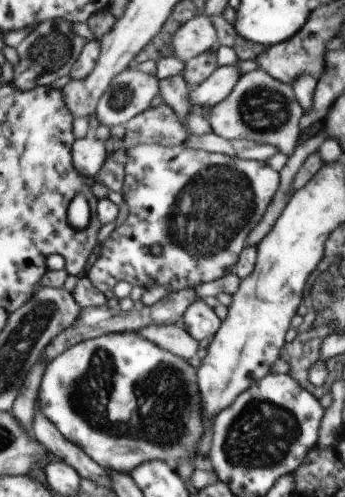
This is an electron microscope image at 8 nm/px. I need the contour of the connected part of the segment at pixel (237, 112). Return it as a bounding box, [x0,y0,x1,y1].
[208,70,304,157]

